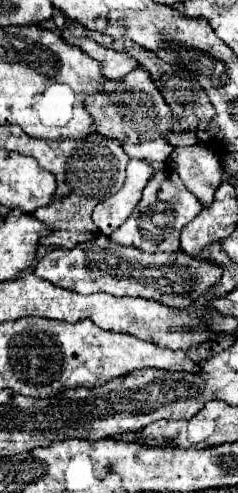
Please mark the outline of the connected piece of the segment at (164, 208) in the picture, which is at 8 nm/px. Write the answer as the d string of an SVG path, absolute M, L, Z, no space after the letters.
M149 162L149 164L155 168L155 176L147 182L141 202L137 204L137 208L133 210L129 220L121 228L117 228L109 238L117 244L135 246L149 254L177 252L177 250L181 250L181 244L179 244L181 230L185 228L185 224L189 224L201 212L203 204L197 200L197 196L193 196L185 188L181 178L167 164L153 164L153 162Z

